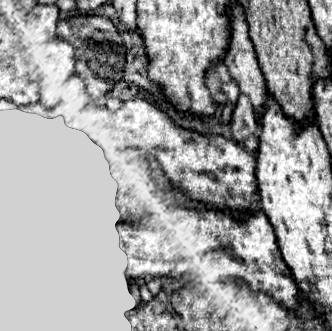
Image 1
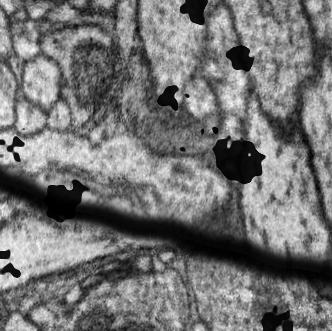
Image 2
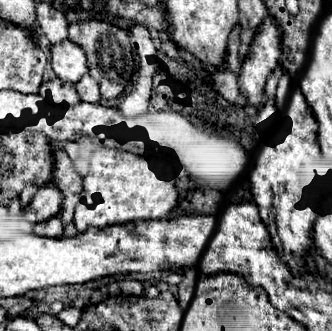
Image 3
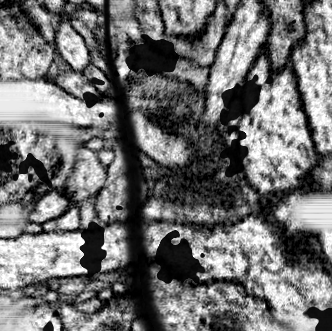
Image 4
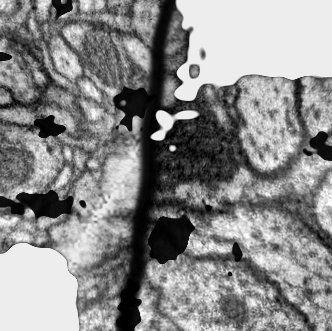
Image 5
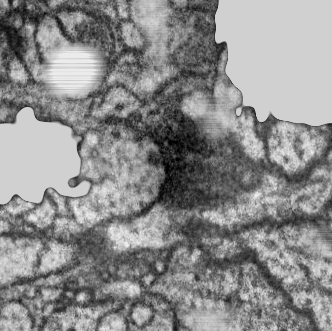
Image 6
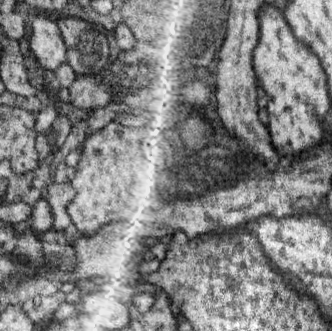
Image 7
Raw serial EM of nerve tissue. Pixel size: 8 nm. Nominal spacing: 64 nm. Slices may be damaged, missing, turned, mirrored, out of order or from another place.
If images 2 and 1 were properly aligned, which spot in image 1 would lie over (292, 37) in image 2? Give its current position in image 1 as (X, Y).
(295, 26)

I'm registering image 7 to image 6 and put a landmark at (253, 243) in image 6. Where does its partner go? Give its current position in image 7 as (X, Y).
(255, 234)

